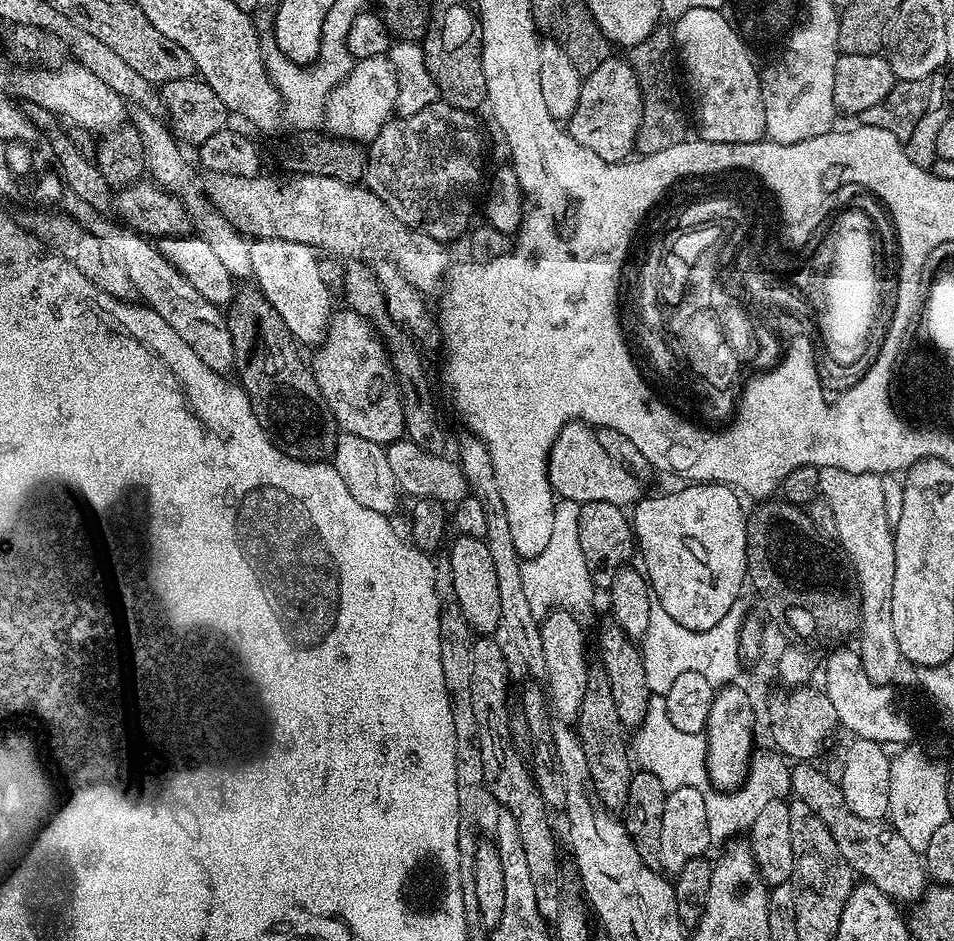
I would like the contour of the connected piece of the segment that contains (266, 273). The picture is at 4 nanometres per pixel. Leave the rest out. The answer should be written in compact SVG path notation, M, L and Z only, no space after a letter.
M256 238L250 242L252 276L266 299L283 316L324 316L331 319L330 289L321 278L320 262L315 251L304 243L286 239Z

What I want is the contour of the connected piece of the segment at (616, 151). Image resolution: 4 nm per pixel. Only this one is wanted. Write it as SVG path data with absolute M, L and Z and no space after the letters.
M609 58L606 62L602 62L602 66L598 66L598 70L583 77L583 81L582 94L578 94L578 106L574 114L566 121L566 131L578 146L584 146L586 150L598 154L598 158L607 157L608 160L616 160L617 157L624 156L628 146L636 140L640 129L644 95L640 93L638 78L632 67L628 65L627 59Z

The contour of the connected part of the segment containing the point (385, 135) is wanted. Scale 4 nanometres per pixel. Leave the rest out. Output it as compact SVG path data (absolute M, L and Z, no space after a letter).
M437 102L426 110L418 110L418 114L389 120L371 144L367 145L368 161L363 183L374 194L378 194L378 198L390 206L390 214L394 214L394 218L406 226L445 242L456 240L460 235L463 237L473 223L476 191L484 176L484 136L476 125L476 118L473 113L464 112L461 108Z

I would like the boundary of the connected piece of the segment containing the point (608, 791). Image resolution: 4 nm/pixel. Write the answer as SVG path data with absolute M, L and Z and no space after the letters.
M599 662L593 663L586 674L586 694L582 694L582 706L574 721L574 731L580 737L586 754L586 770L590 770L593 792L609 812L619 813L626 806L634 768L630 763L629 741L624 741L626 729L618 718L618 709L614 707L614 690L610 690L610 678Z

